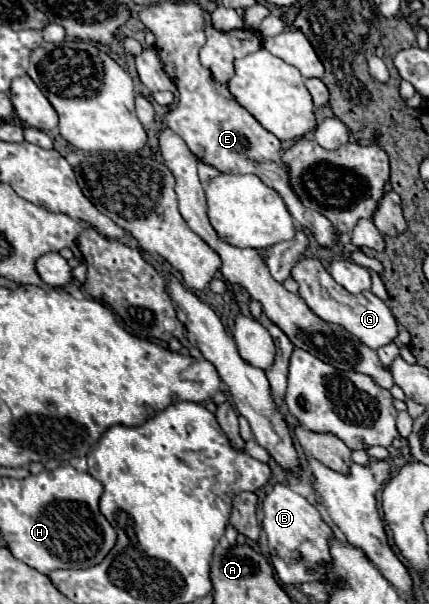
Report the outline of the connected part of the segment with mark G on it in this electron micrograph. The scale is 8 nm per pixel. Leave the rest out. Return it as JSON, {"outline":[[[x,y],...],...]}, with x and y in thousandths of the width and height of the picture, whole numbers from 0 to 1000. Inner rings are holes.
{"outline":[[[699,427],[681,444],[681,460],[699,474],[704,497],[718,503],[718,510],[737,523],[746,523],[755,533],[807,543],[816,553],[825,553],[834,563],[844,563],[858,576],[881,579],[886,573],[918,566],[918,560],[928,556],[923,526],[886,493],[876,493],[862,480],[848,480],[839,487],[802,483],[802,477],[793,477],[793,470],[783,470],[783,464],[774,464],[769,450],[755,444],[755,437],[741,427]]]}

